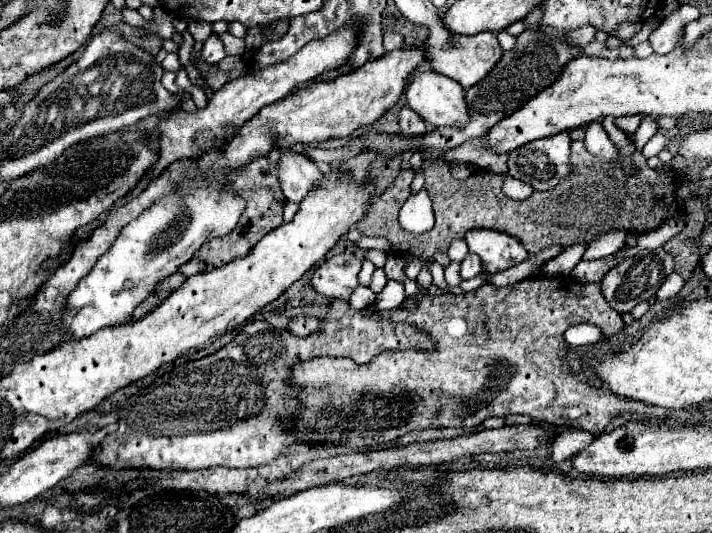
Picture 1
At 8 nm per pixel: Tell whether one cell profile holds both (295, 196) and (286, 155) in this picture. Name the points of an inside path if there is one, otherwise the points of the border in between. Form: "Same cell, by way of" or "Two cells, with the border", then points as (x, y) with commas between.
Same cell, by way of (291, 194)

